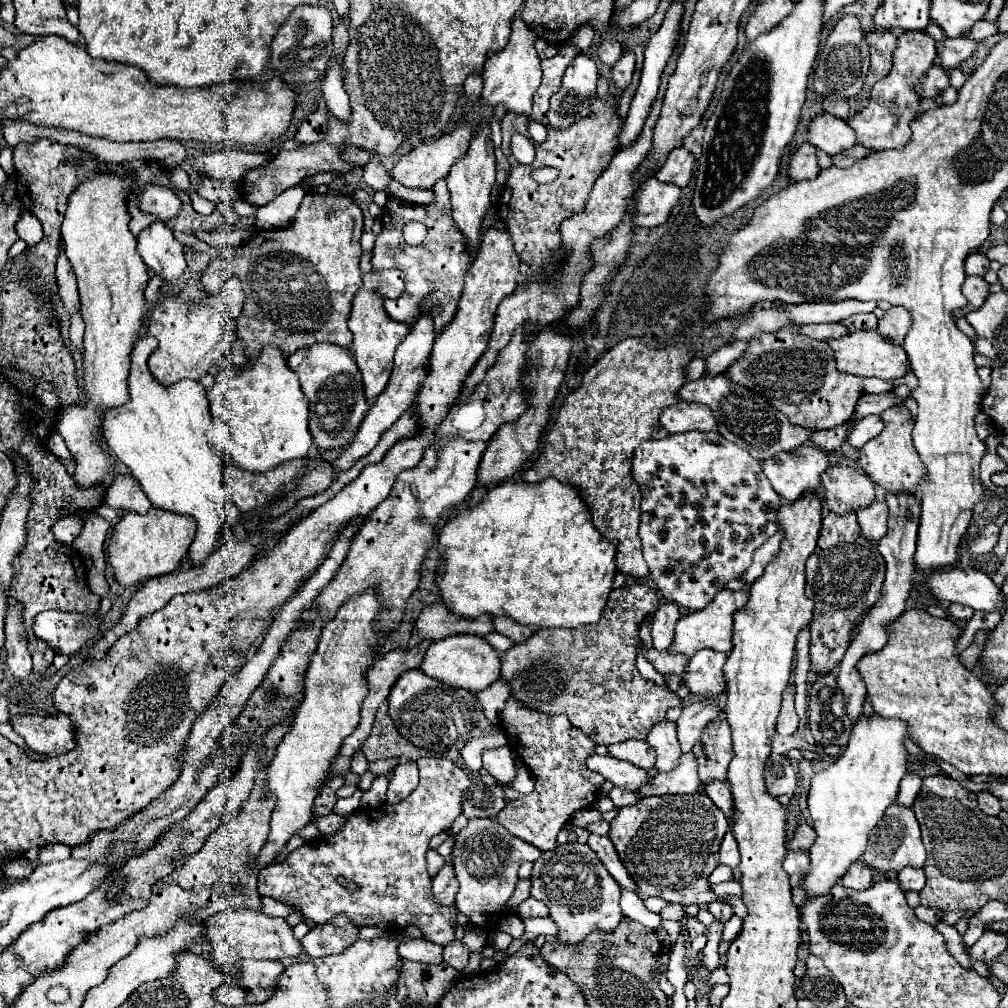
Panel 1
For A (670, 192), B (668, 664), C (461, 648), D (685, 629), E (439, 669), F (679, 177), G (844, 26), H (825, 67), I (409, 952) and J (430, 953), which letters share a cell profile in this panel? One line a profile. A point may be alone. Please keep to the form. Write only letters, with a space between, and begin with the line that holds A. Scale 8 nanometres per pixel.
A
B
C E
D
F
G H
I J

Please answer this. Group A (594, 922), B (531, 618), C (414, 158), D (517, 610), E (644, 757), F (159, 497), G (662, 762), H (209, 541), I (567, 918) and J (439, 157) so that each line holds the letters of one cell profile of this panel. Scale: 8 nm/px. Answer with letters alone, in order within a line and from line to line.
A I
B D
C J
E
F H
G

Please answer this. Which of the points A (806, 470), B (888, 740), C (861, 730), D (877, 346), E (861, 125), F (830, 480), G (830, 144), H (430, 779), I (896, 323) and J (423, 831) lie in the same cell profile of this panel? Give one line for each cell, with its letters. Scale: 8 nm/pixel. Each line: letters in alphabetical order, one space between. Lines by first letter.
A
B C
D
E
F
G
H J
I

